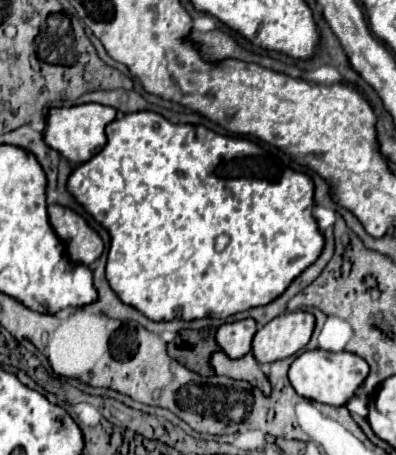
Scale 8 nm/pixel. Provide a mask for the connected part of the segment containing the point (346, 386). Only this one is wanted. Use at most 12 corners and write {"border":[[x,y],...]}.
{"border":[[308,350],[288,370],[302,398],[344,406],[368,376],[356,354]]}

